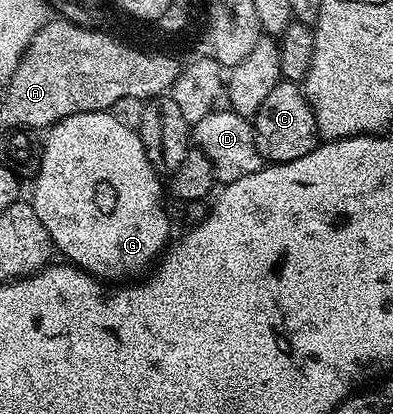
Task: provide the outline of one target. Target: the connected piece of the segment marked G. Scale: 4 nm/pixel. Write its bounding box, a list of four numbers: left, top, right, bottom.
[31,111,171,281]

